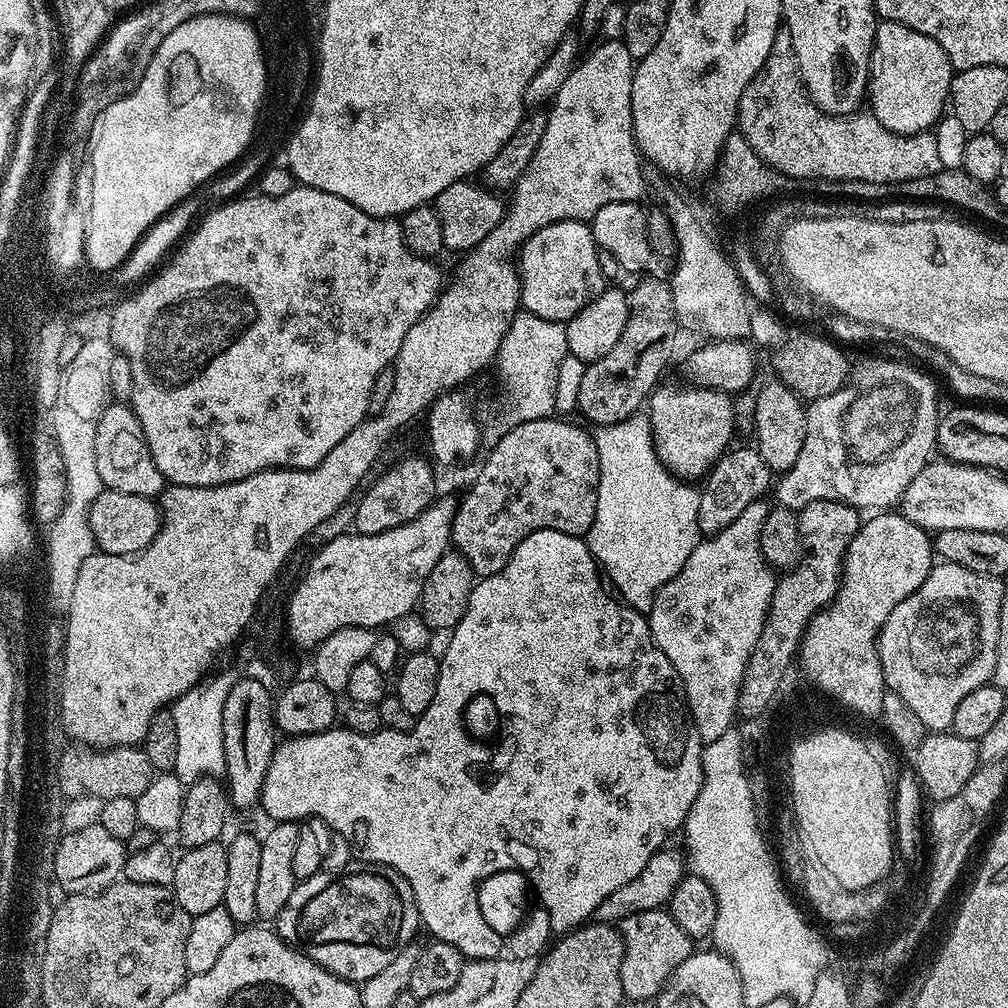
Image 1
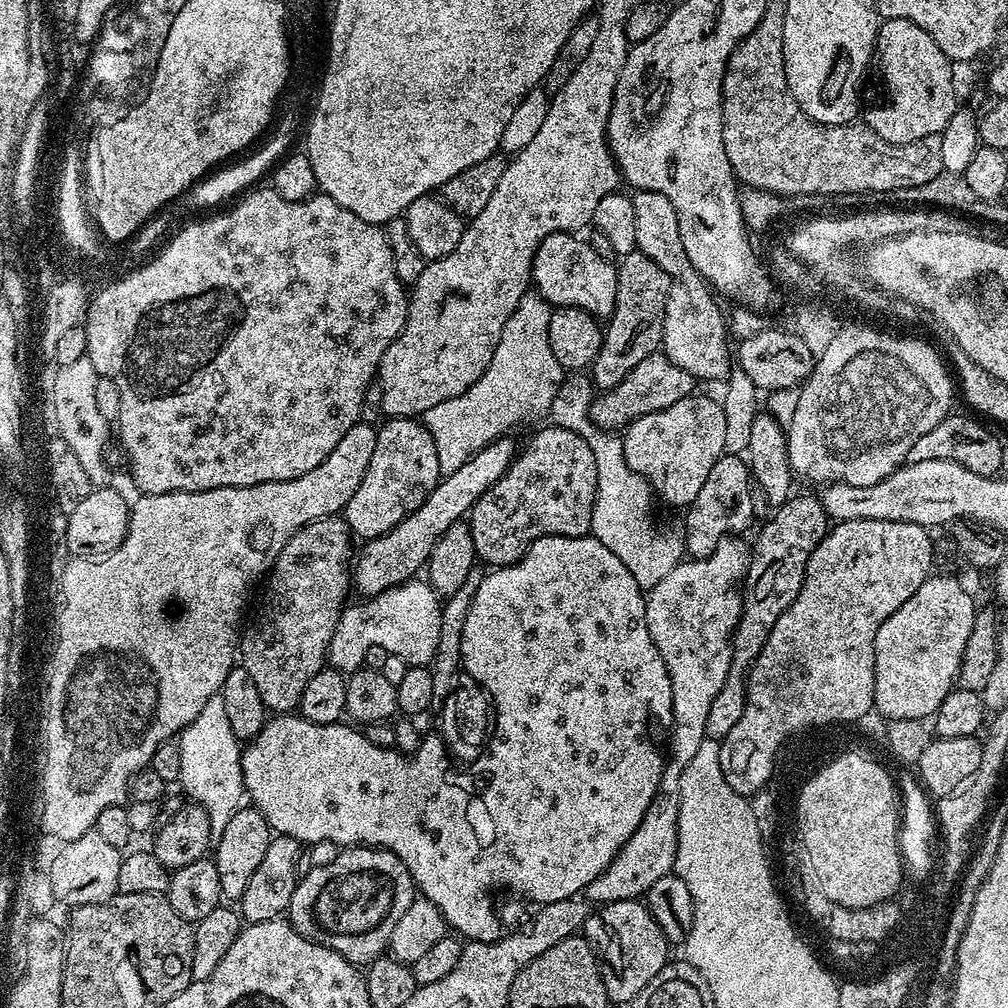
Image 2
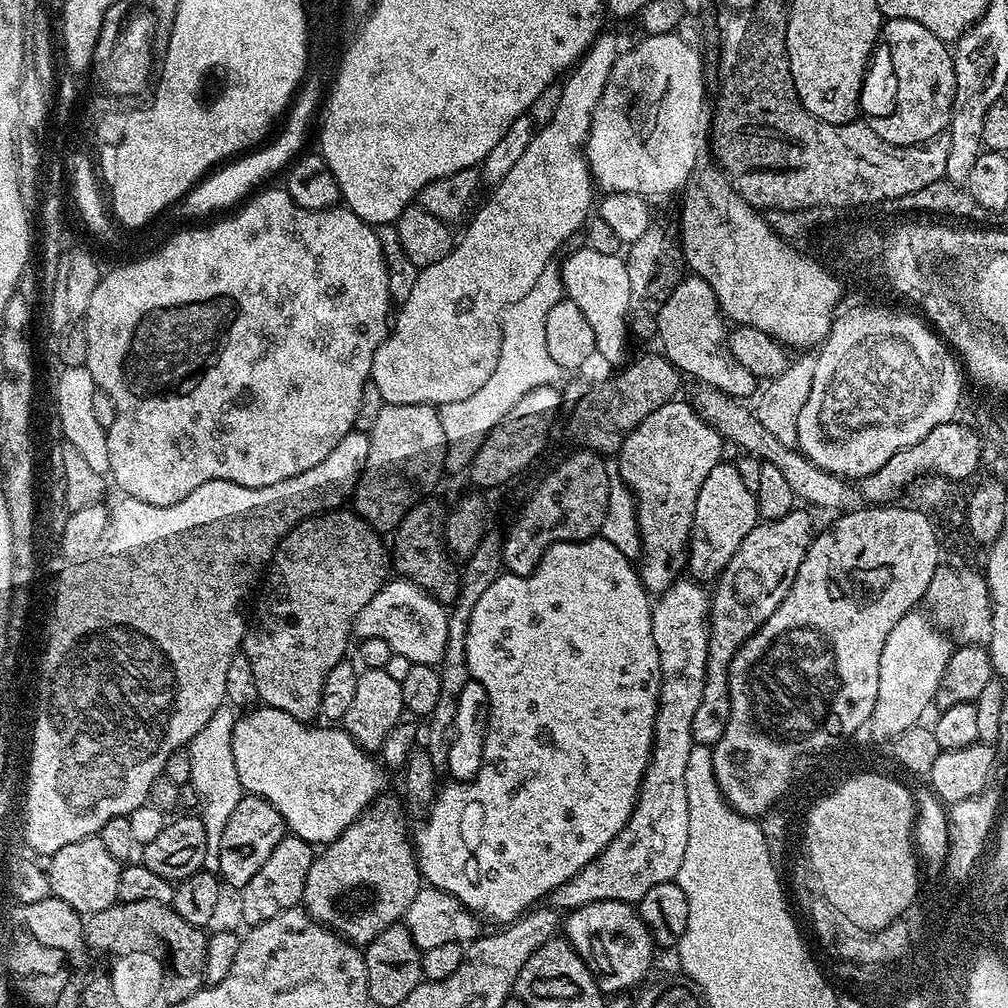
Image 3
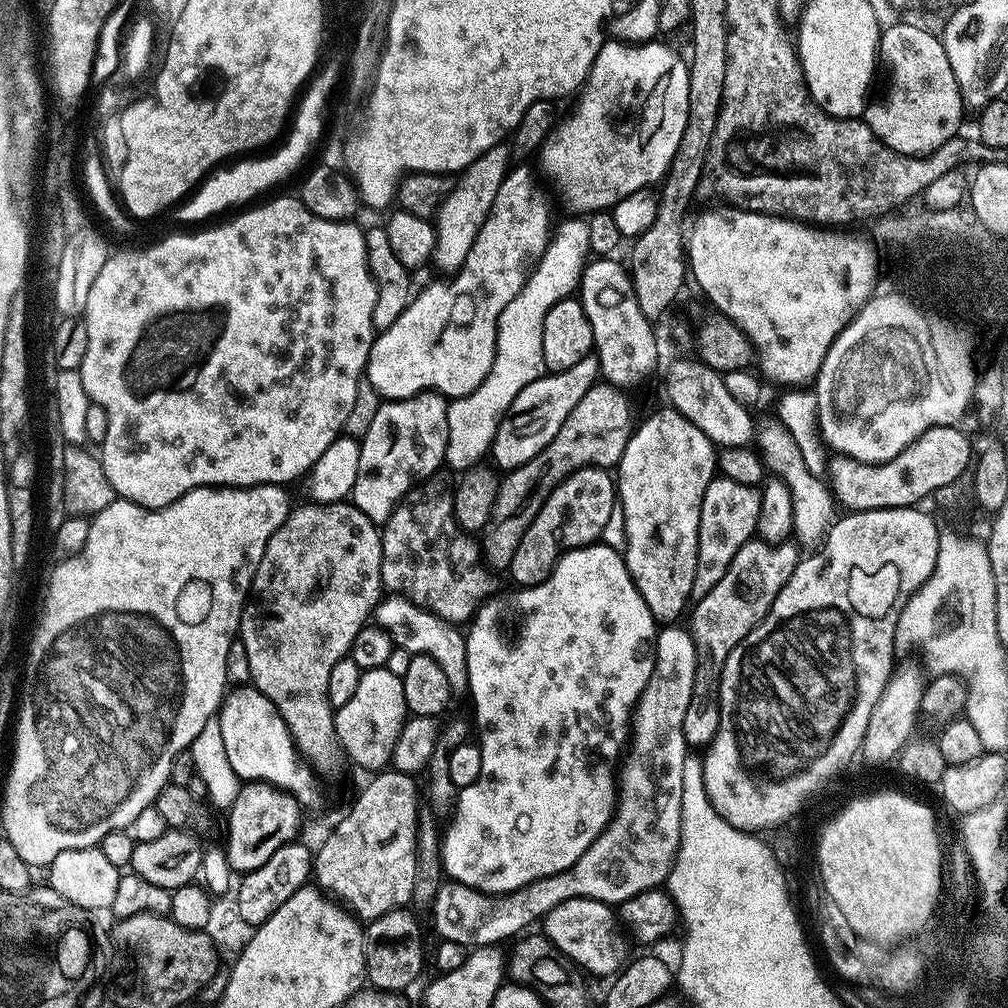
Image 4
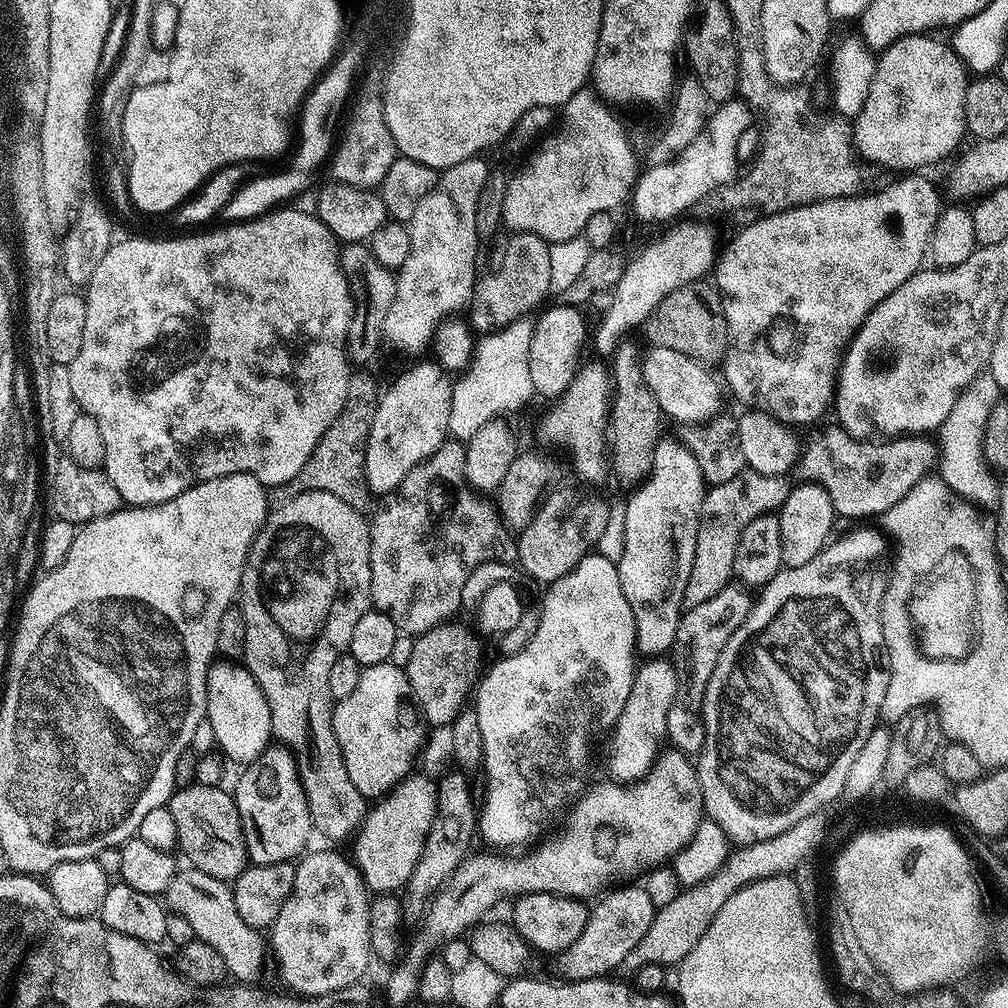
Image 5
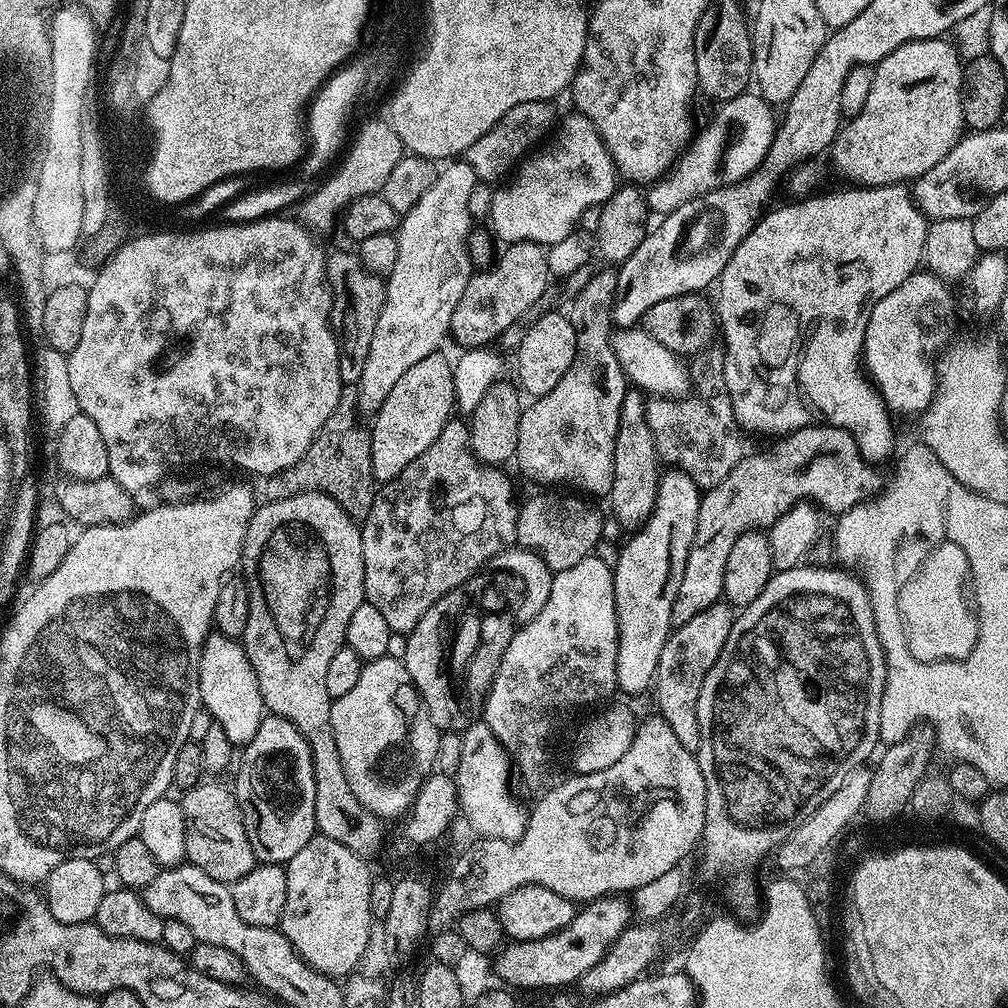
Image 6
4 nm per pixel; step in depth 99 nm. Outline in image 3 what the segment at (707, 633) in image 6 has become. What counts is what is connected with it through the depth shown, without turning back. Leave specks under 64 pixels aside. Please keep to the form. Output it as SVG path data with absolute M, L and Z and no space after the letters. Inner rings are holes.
M800 510L777 520L757 523L756 528L742 538L742 546L738 546L734 558L730 558L723 574L715 581L716 592L714 588L708 605L708 657L702 702L698 702L698 710L694 710L692 723L695 743L715 746L722 738L730 718L728 671L732 656L767 622L770 614L778 610L798 574L798 566L802 566L813 535L811 514Z

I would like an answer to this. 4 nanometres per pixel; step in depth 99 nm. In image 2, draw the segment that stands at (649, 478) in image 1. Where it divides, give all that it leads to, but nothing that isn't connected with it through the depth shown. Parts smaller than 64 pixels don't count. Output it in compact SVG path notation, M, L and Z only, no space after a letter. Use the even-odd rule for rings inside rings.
M568 374L560 383L554 402L548 407L547 415L557 428L578 432L594 450L594 466L598 466L598 490L592 515L591 535L602 542L634 574L641 589L650 590L674 570L685 559L684 537L679 531L663 532L652 521L654 489L645 477L631 468L624 457L623 439L615 431L597 428L588 414L594 399L594 384L587 375Z

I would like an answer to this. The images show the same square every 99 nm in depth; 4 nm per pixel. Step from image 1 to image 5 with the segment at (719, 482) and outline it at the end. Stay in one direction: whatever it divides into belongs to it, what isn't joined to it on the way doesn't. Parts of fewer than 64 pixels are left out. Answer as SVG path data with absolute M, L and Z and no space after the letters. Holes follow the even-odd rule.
M751 470L739 472L730 482L711 485L704 493L698 538L694 546L694 570L690 570L690 582L686 582L685 609L698 606L714 598L733 579L734 554L738 550L738 538L742 530L767 512L775 513L787 500L790 484L783 476L767 476Z

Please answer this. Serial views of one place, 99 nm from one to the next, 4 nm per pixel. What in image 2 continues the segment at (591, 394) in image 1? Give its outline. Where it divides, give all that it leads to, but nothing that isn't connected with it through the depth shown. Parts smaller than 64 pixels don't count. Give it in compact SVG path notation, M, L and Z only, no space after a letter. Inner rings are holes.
M633 250L623 253L616 273L616 305L607 317L603 329L604 341L600 353L590 366L590 376L597 389L613 388L650 354L661 351L663 316L673 277L658 266L645 252Z

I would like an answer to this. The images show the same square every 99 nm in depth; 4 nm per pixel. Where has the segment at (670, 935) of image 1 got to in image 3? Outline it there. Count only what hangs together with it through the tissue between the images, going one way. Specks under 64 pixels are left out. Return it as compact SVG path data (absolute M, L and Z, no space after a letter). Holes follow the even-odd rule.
M620 900L583 904L567 913L562 932L572 949L584 959L605 994L634 987L652 968L654 937L632 904L623 904Z

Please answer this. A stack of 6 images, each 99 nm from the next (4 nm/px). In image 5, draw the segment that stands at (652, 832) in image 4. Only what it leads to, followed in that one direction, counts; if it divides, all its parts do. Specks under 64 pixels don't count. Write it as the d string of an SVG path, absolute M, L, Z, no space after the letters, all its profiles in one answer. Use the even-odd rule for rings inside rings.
M668 658L645 659L636 669L634 686L630 686L630 698L626 698L626 706L622 706L622 714L616 719L616 727L610 733L612 745L608 748L608 772L613 781L643 780L665 747L668 715L672 703L676 701L678 678L675 663L671 659L664 659Z

